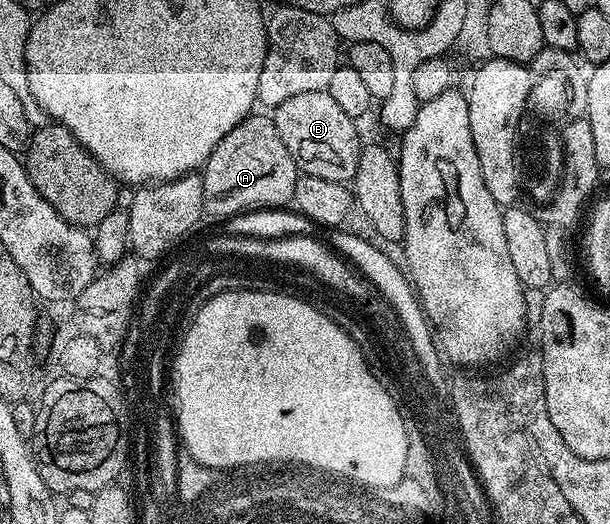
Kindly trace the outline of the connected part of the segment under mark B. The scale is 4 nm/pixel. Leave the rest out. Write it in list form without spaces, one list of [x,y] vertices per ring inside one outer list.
[[[328,91],[297,93],[289,101],[273,108],[273,118],[277,132],[281,135],[298,170],[304,175],[325,178],[350,184],[357,173],[357,161],[361,150],[356,120],[344,113]]]

